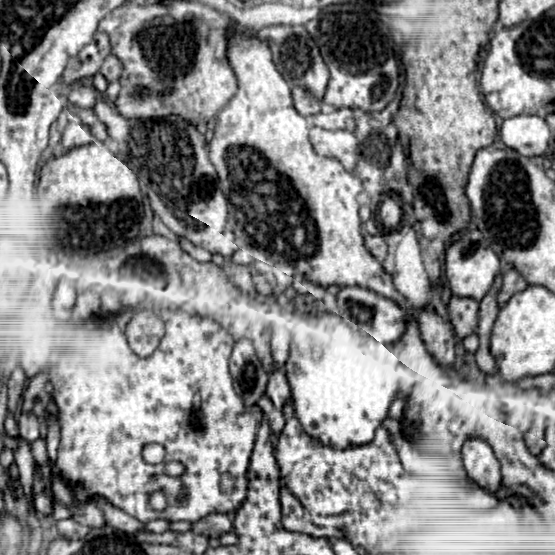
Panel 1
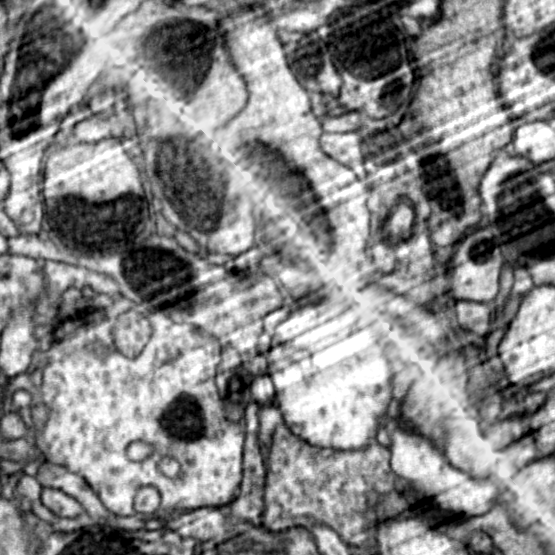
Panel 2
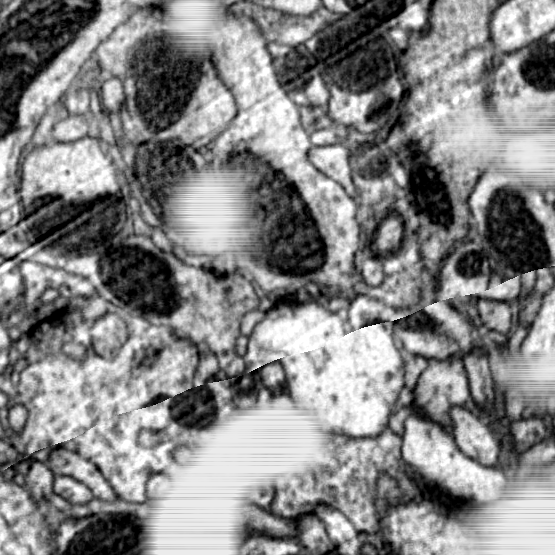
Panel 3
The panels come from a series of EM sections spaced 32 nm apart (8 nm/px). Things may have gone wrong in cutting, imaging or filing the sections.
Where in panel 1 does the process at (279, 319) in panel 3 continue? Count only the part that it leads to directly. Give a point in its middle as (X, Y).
(339, 377)

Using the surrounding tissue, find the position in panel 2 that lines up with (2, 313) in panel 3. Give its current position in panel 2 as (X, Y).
(25, 312)

